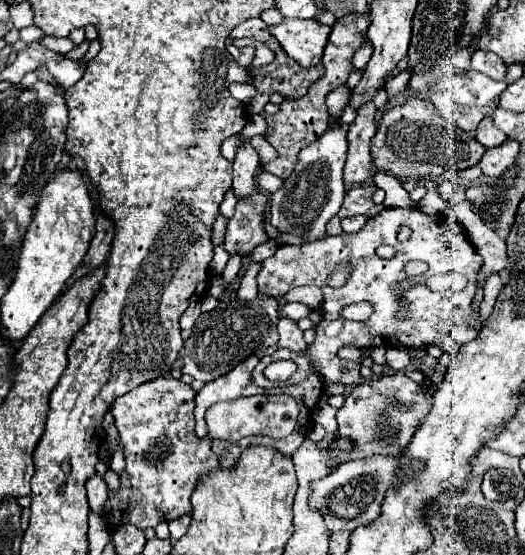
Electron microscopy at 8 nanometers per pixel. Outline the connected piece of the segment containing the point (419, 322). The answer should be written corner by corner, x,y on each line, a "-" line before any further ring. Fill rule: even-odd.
385,208
377,216
369,218
367,224
355,232
355,234
339,234
339,236
327,236
315,242
307,242
301,246
281,244
277,252
263,260
263,266
257,274
259,294
281,298
287,290
295,286
317,286
323,290
323,320
315,328
315,340
309,344
303,352
291,352
291,350
275,350
273,354
261,358
261,364
269,364
275,360
293,360
297,364
297,372
287,380
279,382
279,388
299,384
309,374
317,374
327,386
329,384
345,384
345,386
357,386
361,382
359,362
343,360
337,356
337,350
343,346
355,346
355,348
377,348
377,346
395,346
395,348
427,348
437,346
443,353
455,359
459,348
475,339
480,330
481,322
477,320
477,314
473,310
473,298
477,290
475,272
483,266
483,258
473,250
467,234
457,226
457,220
447,214
425,214
419,208
-
407,226
411,228
409,240
401,242
397,238
399,228
-
389,244
397,250
395,258
383,260
375,254
377,246
-
409,260
423,260
429,264
429,270
421,276
409,278
403,268
-
339,264
351,266
351,276
347,282
339,288
331,288
327,284
331,272
337,270
-
403,280
415,282
409,290
403,292
403,298
409,302
411,316
405,322
397,322
393,318
393,310
397,308
397,290
395,286
-
367,300
373,304
375,312
365,322
353,322
343,320
343,330
335,338
327,338
323,334
323,328
331,320
341,318
341,310
353,302

